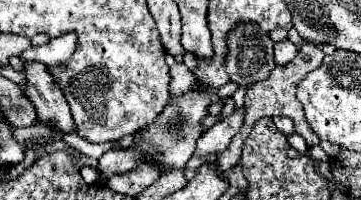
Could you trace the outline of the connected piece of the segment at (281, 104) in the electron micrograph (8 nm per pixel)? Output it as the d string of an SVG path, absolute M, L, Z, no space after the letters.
M304 42L304 44L300 46L298 58L296 58L294 62L290 62L290 64L286 64L286 66L276 66L276 68L270 72L270 76L268 76L266 80L256 82L256 84L248 90L248 94L246 94L246 98L244 98L244 102L246 102L244 124L242 124L240 132L232 138L230 146L228 146L224 152L218 154L216 164L218 164L218 168L220 168L220 172L228 172L228 170L232 170L232 168L238 164L240 154L242 154L242 144L244 144L244 140L248 138L248 134L250 134L254 122L260 120L260 118L266 118L266 116L268 116L268 118L274 118L274 116L288 116L288 118L292 118L292 120L294 120L294 126L296 126L296 132L306 140L306 148L310 150L312 146L318 146L320 140L318 140L318 136L310 130L310 126L308 126L308 122L306 122L306 116L304 116L304 110L302 110L302 104L296 100L296 86L298 86L298 82L300 82L308 72L312 72L314 68L320 66L322 58L324 58L324 54L322 54L322 50L320 50L318 46L314 46L314 44L310 44L310 42Z

